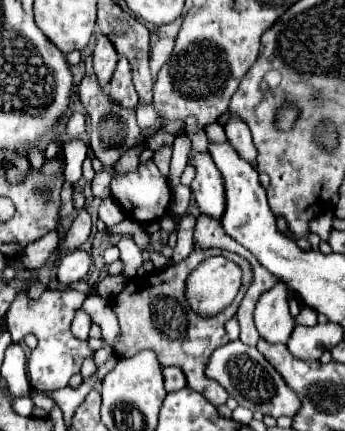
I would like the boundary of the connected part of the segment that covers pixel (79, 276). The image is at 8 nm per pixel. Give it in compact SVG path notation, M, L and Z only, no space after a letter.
M78 248L78 250L66 254L56 268L56 280L60 284L60 290L68 288L70 284L74 284L78 280L84 280L88 270L90 270L90 256L84 250Z

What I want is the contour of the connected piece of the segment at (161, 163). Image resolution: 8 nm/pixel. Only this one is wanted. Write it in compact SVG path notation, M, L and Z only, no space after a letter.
M162 146L162 148L158 148L152 160L158 164L158 168L160 168L162 176L168 176L168 164L170 164L170 146Z

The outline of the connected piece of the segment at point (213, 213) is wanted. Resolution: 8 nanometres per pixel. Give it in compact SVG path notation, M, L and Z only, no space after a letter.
M192 150L190 162L198 170L190 188L192 188L200 214L210 216L214 220L222 220L222 214L226 210L226 190L224 190L222 174L218 172L210 154L200 154Z

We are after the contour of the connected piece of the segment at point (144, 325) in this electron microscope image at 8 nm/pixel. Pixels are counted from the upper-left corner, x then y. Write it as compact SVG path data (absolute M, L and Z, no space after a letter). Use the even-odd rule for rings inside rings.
M210 248L210 250L192 250L192 254L186 260L182 260L178 264L170 264L170 268L166 268L166 270L154 270L148 276L128 280L126 288L116 296L116 300L112 304L112 308L118 316L118 322L120 322L120 330L122 330L122 342L116 346L116 354L120 358L130 358L130 356L138 354L140 350L146 350L146 348L154 350L160 366L178 366L186 374L188 386L192 390L200 392L214 406L226 404L228 392L224 392L218 386L218 382L206 378L204 368L206 368L206 360L210 358L210 352L214 352L216 348L230 342L226 336L224 324L228 318L232 318L236 314L238 304L240 304L242 296L246 294L246 286L250 286L250 276L252 276L250 264L244 258L240 258L238 254L232 254L232 252ZM218 255L225 256L240 266L242 286L226 310L222 310L220 314L216 314L212 318L204 318L204 316L196 314L186 300L186 278L200 262L204 262L210 256Z

